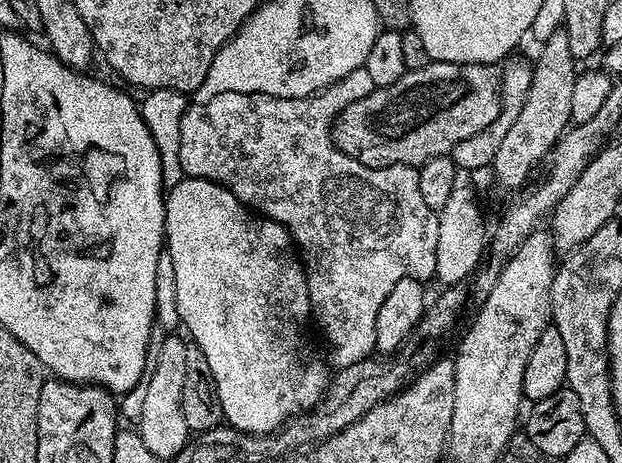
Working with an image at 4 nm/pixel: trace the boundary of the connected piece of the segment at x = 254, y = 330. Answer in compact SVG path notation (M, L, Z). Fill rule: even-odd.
M185 176L181 182L168 187L165 196L165 240L175 264L175 288L177 289L178 316L180 325L190 334L192 345L200 348L203 356L207 356L207 365L211 368L211 376L217 385L217 395L221 405L221 413L228 425L242 430L244 434L271 434L280 430L294 415L303 414L313 409L325 395L325 387L331 381L331 370L321 362L305 362L305 338L301 333L305 325L310 325L309 289L305 278L305 268L299 257L299 251L286 226L264 224L257 226L258 219L227 188L206 178Z

